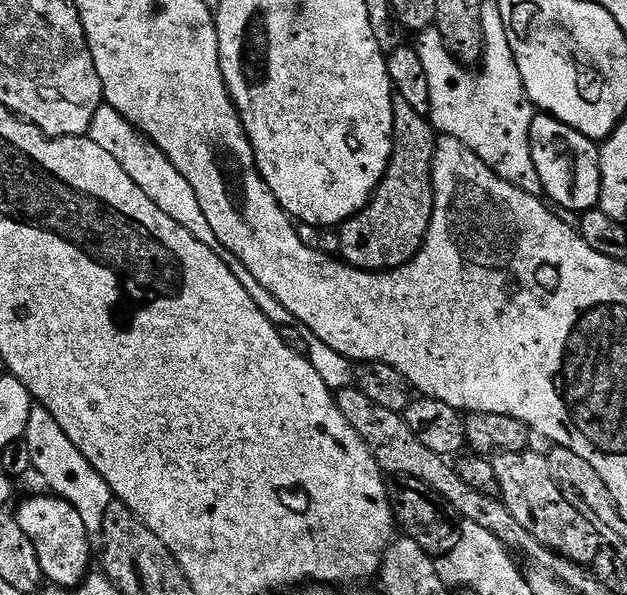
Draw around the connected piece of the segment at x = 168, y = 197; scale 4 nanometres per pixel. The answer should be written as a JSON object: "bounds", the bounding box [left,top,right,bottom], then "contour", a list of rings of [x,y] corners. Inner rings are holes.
{"bounds":[86,102,298,330],"contour":[[[107,102],[101,104],[97,110],[94,122],[90,122],[90,130],[86,135],[88,139],[98,142],[98,146],[102,146],[106,154],[111,154],[115,158],[118,166],[122,166],[122,170],[126,170],[126,174],[130,174],[130,178],[138,182],[139,188],[146,193],[146,198],[150,198],[150,202],[154,202],[158,210],[170,214],[170,218],[174,218],[174,222],[178,222],[182,230],[190,230],[190,234],[194,234],[198,242],[210,246],[210,250],[219,252],[222,262],[226,262],[234,278],[238,278],[238,282],[246,286],[246,294],[254,298],[254,302],[260,307],[262,314],[266,314],[268,320],[281,330],[297,327],[298,321],[294,314],[283,308],[278,298],[274,298],[274,294],[270,294],[270,290],[266,290],[266,286],[262,286],[262,282],[258,282],[258,278],[254,278],[254,274],[250,274],[250,270],[242,266],[242,258],[234,258],[230,250],[221,248],[218,238],[214,238],[214,230],[210,230],[210,222],[206,222],[206,214],[202,214],[202,205],[198,202],[198,194],[194,194],[194,186],[190,186],[190,182],[186,182],[186,178],[178,174],[174,162],[170,162],[168,155],[153,140],[149,140],[140,129],[134,127],[122,114],[118,114],[118,110],[114,110]]]}

